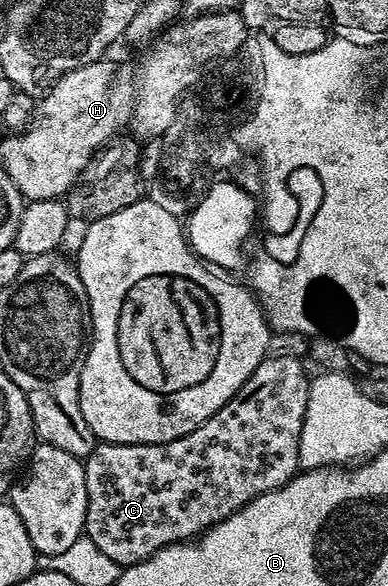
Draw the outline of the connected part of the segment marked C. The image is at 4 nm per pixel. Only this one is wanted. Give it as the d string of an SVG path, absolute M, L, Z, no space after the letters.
M270 355L252 371L240 391L196 431L168 443L98 443L84 459L87 479L85 536L121 567L135 565L169 545L202 536L253 497L279 489L299 472L300 431L308 407L311 378L294 357Z

